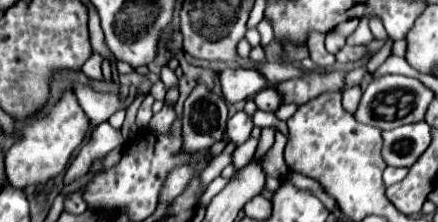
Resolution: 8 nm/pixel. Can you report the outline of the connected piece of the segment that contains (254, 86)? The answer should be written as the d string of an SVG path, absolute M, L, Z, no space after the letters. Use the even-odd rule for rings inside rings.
M228 68L220 72L220 86L222 86L222 96L228 102L240 102L264 90L268 86L268 80L258 70Z

